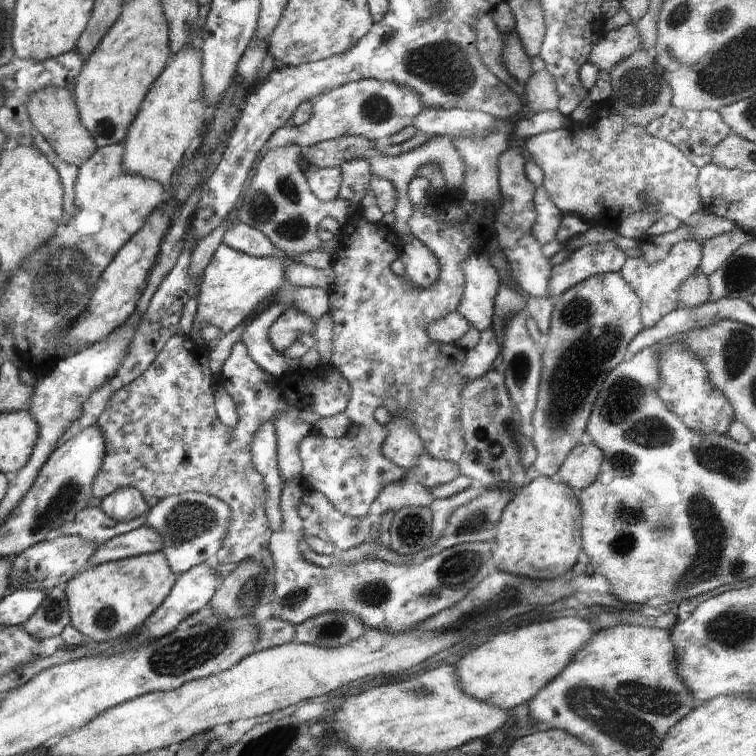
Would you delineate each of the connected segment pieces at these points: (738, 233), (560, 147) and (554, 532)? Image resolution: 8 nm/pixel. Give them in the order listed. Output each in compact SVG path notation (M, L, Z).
M736 228L732 232L704 240L701 245L702 258L699 271L709 277L724 264L724 261L731 254L734 254L740 246L754 237L752 234L744 232L744 230Z
M612 95L594 106L592 113L582 122L538 133L521 143L527 157L537 163L543 172L543 186L548 198L563 214L576 213L588 222L604 225L618 232L623 220L634 213L650 213L655 219L672 215L685 223L692 214L704 207L704 197L699 193L697 176L699 168L686 155L666 139L653 137L645 127L631 125L618 112L613 111Z
M540 475L530 482L528 485L523 485L516 494L513 495L512 500L504 507L500 520L497 524L497 530L495 532L495 547L494 547L494 563L492 570L502 571L511 575L519 577L528 577L532 580L541 580L544 578L552 578L558 576L558 574L568 574L575 564L577 564L578 554L582 550L582 535L581 535L581 518L582 511L580 501L577 499L577 490L559 482L555 477L549 478L544 475Z

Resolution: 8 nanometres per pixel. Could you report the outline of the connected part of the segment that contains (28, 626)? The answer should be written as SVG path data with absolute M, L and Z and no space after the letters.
M67 583L48 589L43 604L34 616L23 625L23 629L36 639L42 640L61 634L62 629L71 622L69 604L65 595Z

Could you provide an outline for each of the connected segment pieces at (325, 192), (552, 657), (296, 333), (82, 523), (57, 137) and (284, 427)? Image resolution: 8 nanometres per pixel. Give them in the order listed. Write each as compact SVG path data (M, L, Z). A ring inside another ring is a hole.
M305 152L302 154L301 164L310 190L321 201L331 201L338 197L342 176L339 167L321 169L308 163L304 156Z
M572 614L501 632L476 650L468 650L454 665L456 676L460 678L460 689L472 698L505 711L523 710L525 704L543 686L550 683L573 661L575 654L579 653L595 632L583 616Z
M294 305L289 306L278 320L269 328L269 339L272 346L286 359L299 360L317 346L317 338L313 334L315 322L305 312Z
M95 503L94 506L82 510L74 521L68 521L58 528L55 531L55 535L78 535L91 540L96 545L101 545L116 535L121 535L146 525L146 517L147 512L128 522L116 522Z
M66 87L40 89L36 94L30 96L27 113L31 123L56 151L56 154L64 162L79 167L95 154L96 143L89 130L83 125L81 116L78 116L79 108L76 108L76 103Z
M290 403L287 412L272 421L277 430L278 469L285 481L301 478L303 469L298 447L302 438L308 435L310 426L298 417L298 413L300 410Z

